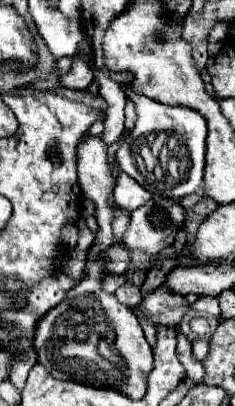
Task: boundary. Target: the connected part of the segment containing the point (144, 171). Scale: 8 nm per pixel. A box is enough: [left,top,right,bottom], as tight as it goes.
[117,85,207,198]

